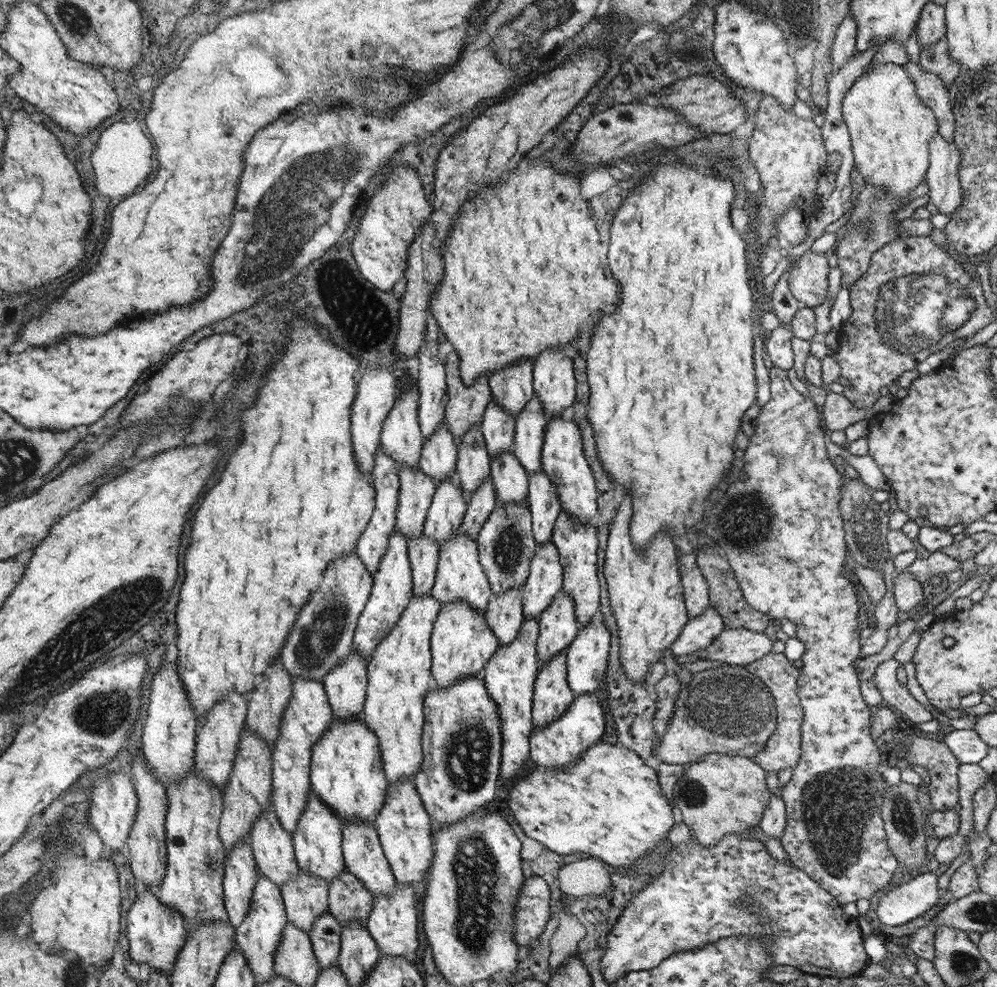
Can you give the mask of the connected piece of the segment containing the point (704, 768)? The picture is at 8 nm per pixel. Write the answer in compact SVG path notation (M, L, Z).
M711 752L709 756L683 766L687 770L673 786L671 802L701 846L715 846L725 834L743 834L745 830L761 824L771 794L765 786L765 770L757 762L745 756Z

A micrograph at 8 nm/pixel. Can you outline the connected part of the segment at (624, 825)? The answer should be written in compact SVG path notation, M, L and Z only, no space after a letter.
M601 740L593 744L585 754L569 768L547 768L535 764L527 776L517 780L507 794L507 808L519 822L525 836L541 842L545 848L557 854L587 854L589 858L603 862L605 866L631 868L637 858L645 858L647 852L657 850L665 842L665 834L673 826L671 808L661 794L655 772L647 768L643 758L629 748L615 748Z

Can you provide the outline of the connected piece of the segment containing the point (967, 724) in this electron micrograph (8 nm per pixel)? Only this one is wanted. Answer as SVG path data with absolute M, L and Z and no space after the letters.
M909 662L909 664L903 664L903 666L905 666L905 674L907 674L907 686L905 686L907 692L913 696L913 700L919 702L919 706L923 706L923 708L933 716L933 720L937 720L937 722L941 722L941 724L945 724L945 726L951 726L953 730L973 730L973 724L975 724L975 718L977 718L977 716L965 716L965 718L949 720L949 718L945 718L943 714L939 714L939 710L935 710L935 706L929 704L925 692L919 688L919 682L917 682L917 678L915 678L915 666L913 666L911 662Z

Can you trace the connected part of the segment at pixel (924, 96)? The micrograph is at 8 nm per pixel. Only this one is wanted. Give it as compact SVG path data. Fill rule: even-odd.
M907 62L903 68L909 74L911 82L915 80L917 98L933 114L933 118L937 122L939 136L943 138L943 142L953 144L955 142L955 138L953 138L953 134L955 134L955 120L953 120L951 98L947 94L947 88L943 86L943 82L939 80L937 74L923 72L919 64Z

